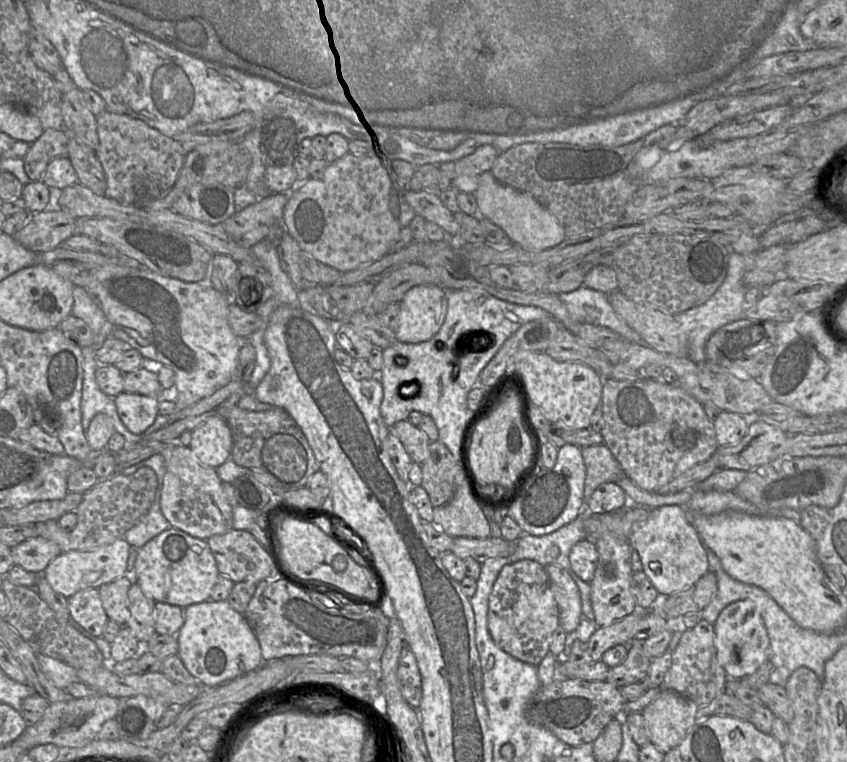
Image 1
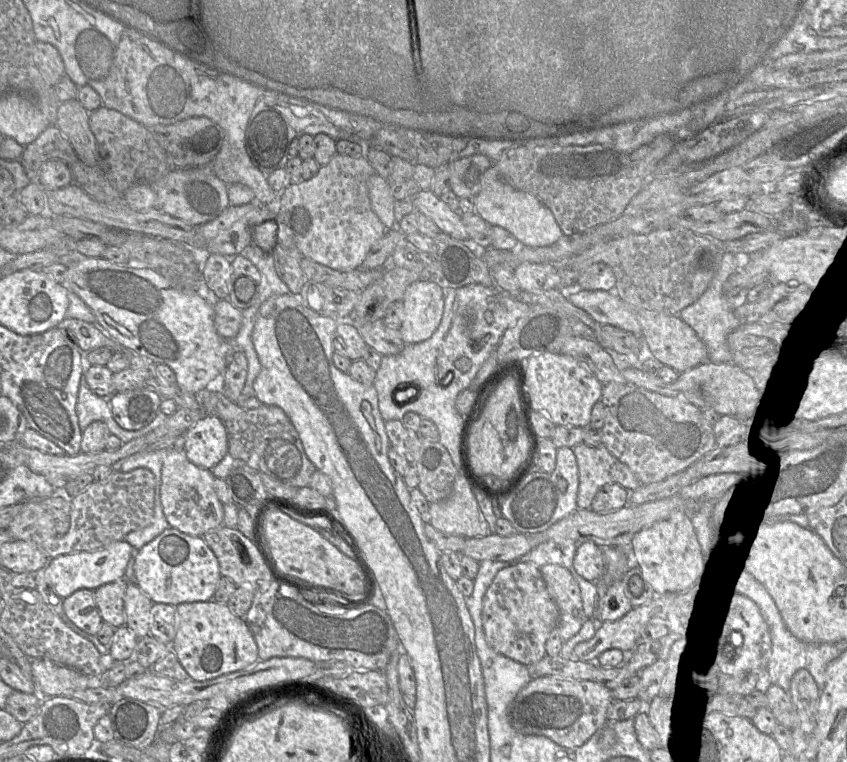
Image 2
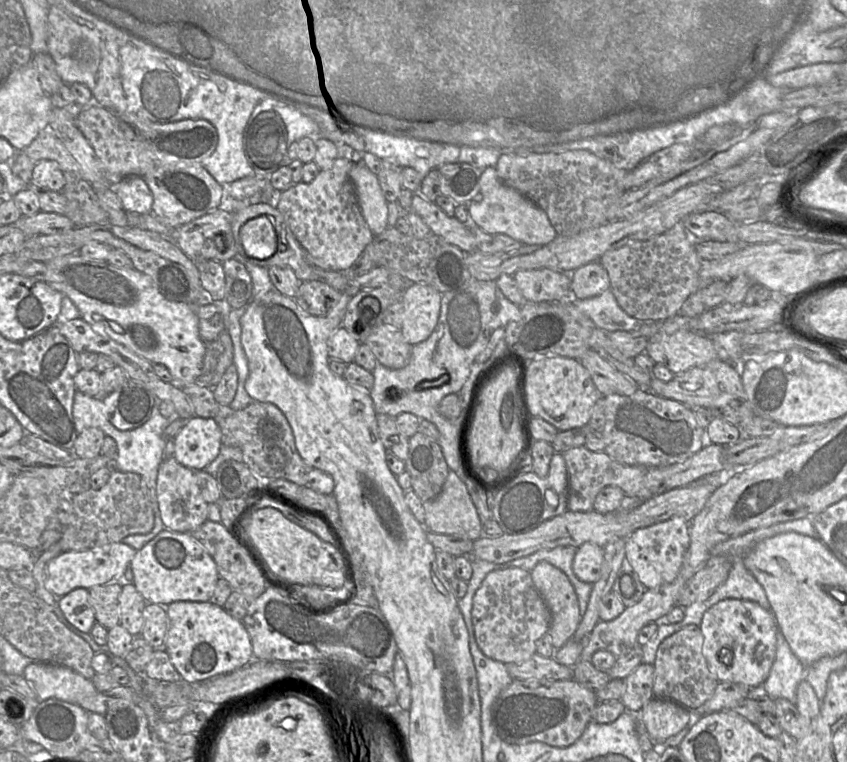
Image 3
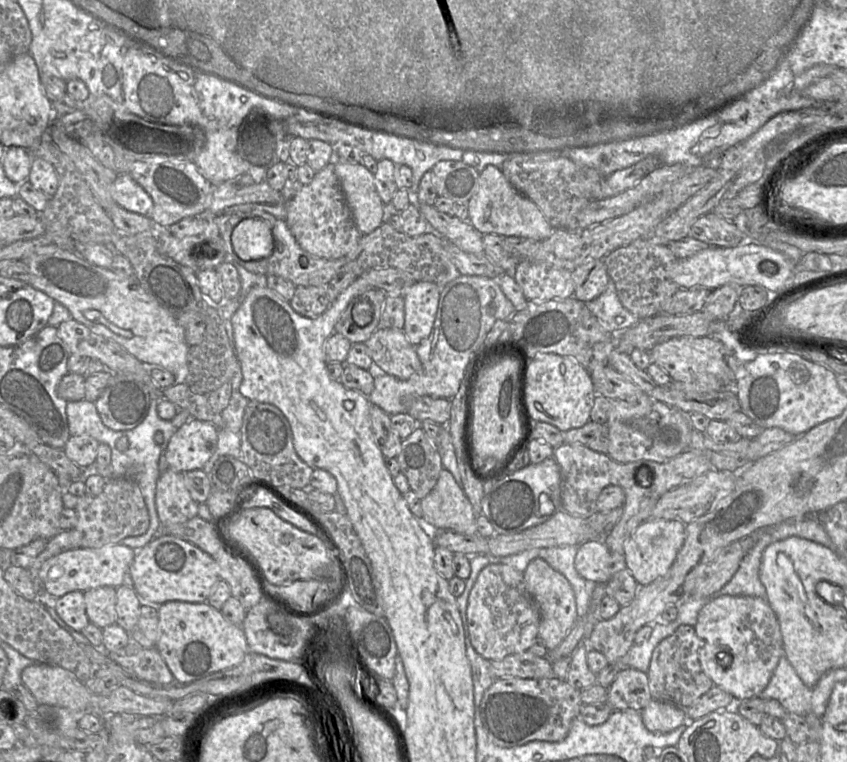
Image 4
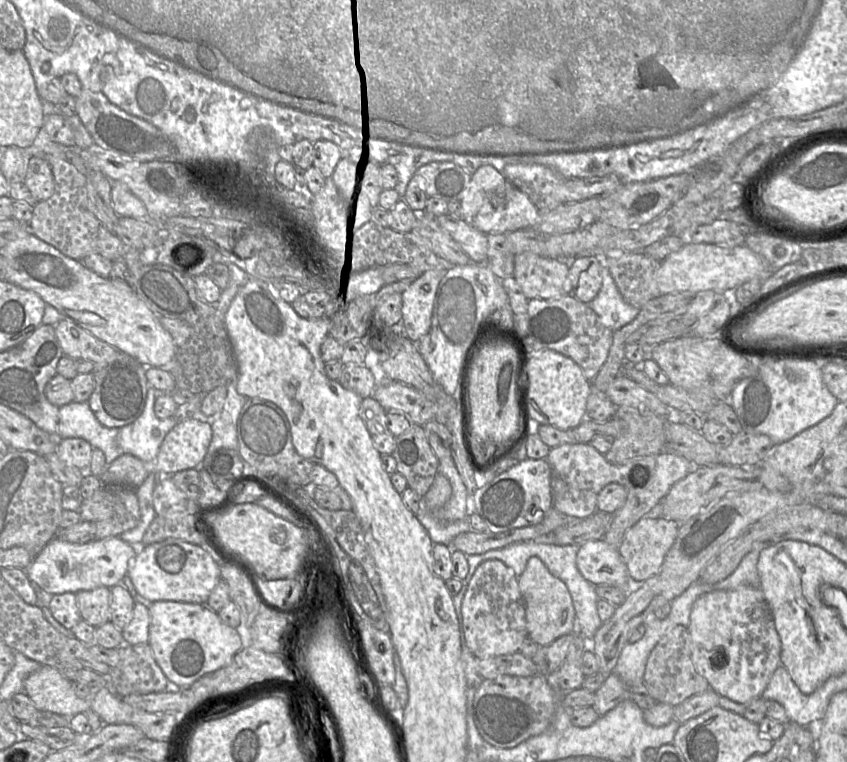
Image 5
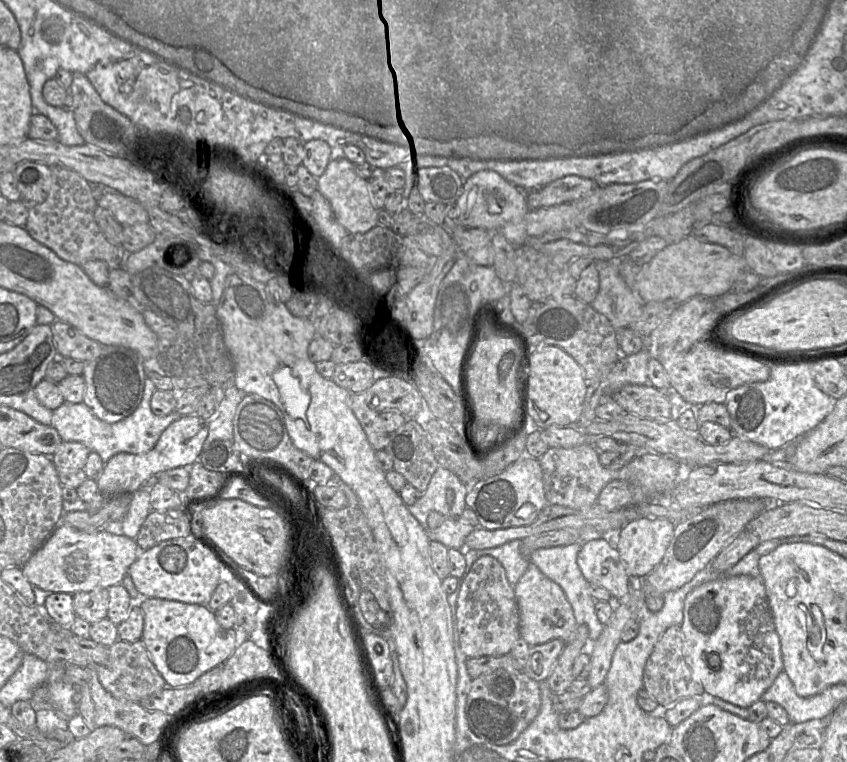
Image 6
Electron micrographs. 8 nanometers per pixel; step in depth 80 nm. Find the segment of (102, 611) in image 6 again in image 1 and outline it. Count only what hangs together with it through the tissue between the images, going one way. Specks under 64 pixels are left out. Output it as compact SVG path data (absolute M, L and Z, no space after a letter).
M122 576L98 588L108 618L122 627L126 626L131 615L128 607L128 590L130 586L131 582L128 577Z

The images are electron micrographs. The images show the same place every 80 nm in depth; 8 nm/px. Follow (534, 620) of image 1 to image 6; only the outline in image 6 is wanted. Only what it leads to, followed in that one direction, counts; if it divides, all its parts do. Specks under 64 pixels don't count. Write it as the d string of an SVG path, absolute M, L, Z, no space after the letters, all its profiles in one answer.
M490 555L479 557L466 575L456 614L460 648L467 658L508 655L521 637L514 586L509 583L501 563Z

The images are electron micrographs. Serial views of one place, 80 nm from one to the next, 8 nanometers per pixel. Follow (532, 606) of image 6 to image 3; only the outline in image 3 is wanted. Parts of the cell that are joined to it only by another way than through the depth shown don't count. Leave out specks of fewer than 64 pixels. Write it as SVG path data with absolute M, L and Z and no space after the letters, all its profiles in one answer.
M546 561L537 563L530 574L552 614L548 633L553 646L561 648L573 638L581 621L575 589L562 570Z

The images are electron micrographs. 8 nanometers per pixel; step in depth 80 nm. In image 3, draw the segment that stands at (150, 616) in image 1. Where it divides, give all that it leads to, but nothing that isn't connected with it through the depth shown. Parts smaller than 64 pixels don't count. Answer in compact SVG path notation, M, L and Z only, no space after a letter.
M124 584L118 599L120 625L133 636L139 636L144 624L143 611L147 601L134 584Z

